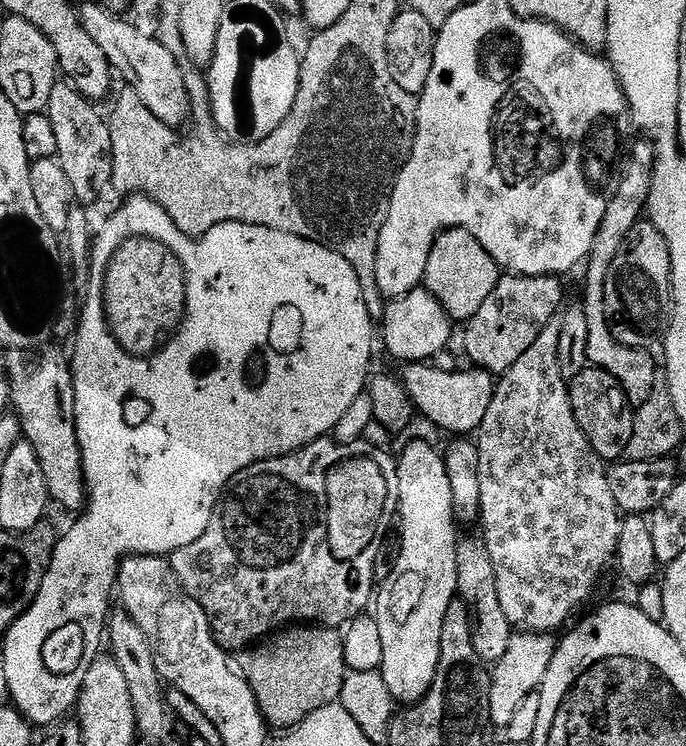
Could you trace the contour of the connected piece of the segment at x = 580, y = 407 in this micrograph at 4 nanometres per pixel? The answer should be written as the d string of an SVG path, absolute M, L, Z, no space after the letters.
M586 367L568 386L570 402L574 410L574 418L586 434L592 449L605 462L616 462L624 456L626 446L630 446L630 438L634 434L634 406L626 398L622 386L610 373L601 368Z

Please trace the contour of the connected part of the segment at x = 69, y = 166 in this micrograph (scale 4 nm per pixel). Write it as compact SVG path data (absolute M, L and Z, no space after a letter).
M58 82L50 94L50 102L46 114L54 126L54 134L58 134L59 159L62 170L66 170L66 178L70 178L72 195L81 205L91 206L100 196L100 191L112 183L112 143L107 119L102 115L95 103L83 96L71 83Z

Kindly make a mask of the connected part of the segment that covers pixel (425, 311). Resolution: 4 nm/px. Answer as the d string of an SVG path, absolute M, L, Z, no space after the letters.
M415 288L410 294L399 296L396 300L388 300L386 306L388 309L384 312L384 344L394 359L404 360L403 362L428 362L451 345L454 321L442 306L442 302L438 302L438 298L434 298L434 294L427 288Z

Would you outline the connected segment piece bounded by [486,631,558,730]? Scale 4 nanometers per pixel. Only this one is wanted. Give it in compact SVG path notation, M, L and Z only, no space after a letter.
M517 631L513 635L510 646L506 646L506 654L495 661L490 672L490 683L486 688L486 716L500 727L507 729L508 724L518 714L518 706L526 702L526 698L536 696L540 683L546 678L550 670L550 662L556 653L557 637L543 632Z

